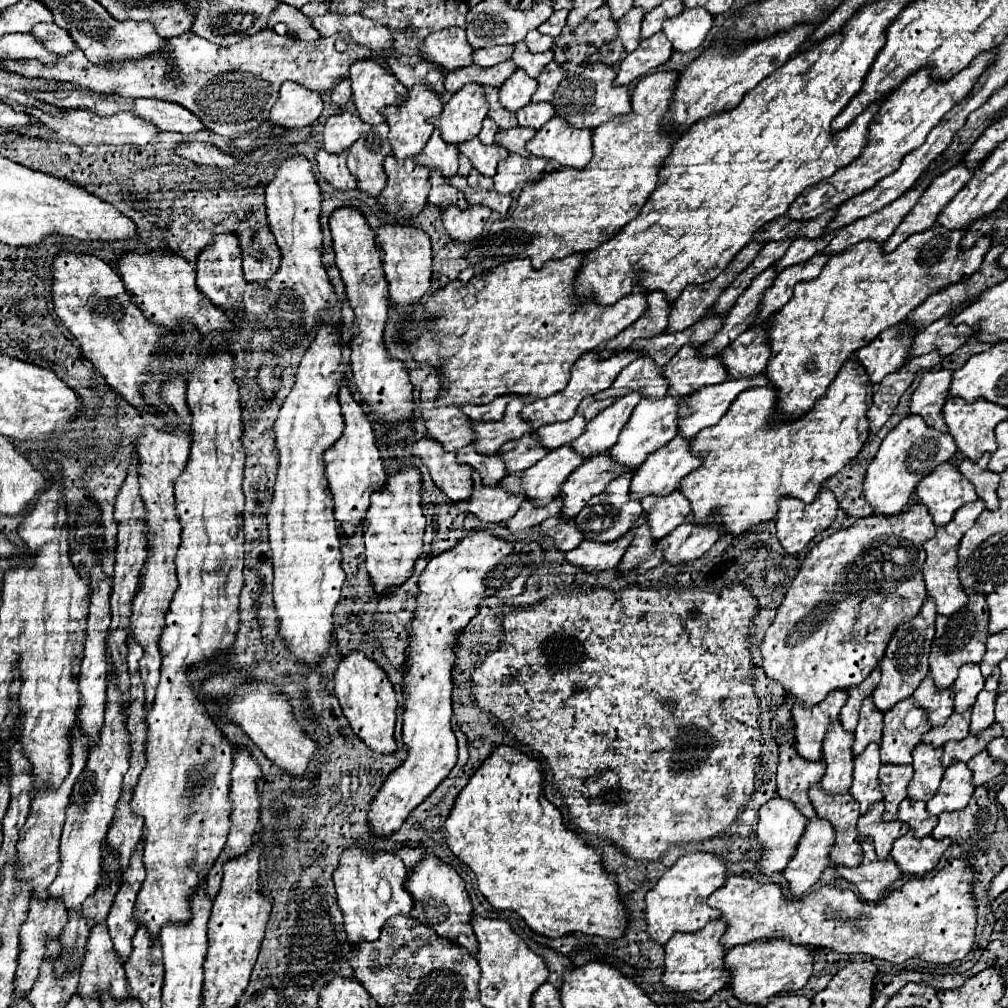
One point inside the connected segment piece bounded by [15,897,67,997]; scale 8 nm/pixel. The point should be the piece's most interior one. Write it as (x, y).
(46, 919)

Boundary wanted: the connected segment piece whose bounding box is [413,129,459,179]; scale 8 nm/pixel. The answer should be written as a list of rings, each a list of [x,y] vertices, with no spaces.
[[[435,129],[423,151],[417,157],[413,157],[413,161],[429,169],[441,169],[443,175],[449,179],[457,173],[457,155],[459,155],[457,145],[441,141],[441,131]]]

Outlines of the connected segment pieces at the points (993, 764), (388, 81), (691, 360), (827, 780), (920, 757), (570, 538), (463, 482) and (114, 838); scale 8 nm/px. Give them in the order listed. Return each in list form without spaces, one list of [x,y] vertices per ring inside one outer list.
[[[983,751],[983,753],[975,755],[975,757],[967,763],[967,767],[973,771],[973,783],[975,783],[975,785],[983,785],[983,783],[991,781],[993,777],[997,777],[999,773],[1003,773],[1005,763],[991,759],[991,757],[987,755],[987,751]]]
[[[361,59],[349,71],[353,101],[361,119],[369,125],[383,123],[381,109],[401,105],[407,99],[407,89],[375,59]]]
[[[685,345],[663,369],[663,377],[669,383],[667,393],[673,393],[675,397],[685,397],[685,393],[693,395],[697,389],[705,385],[717,385],[727,379],[727,371],[717,357],[703,359],[699,355],[699,349]]]
[[[833,721],[823,741],[823,759],[827,763],[827,771],[821,779],[821,787],[825,793],[849,791],[853,777],[851,747],[853,747],[853,733],[845,731],[841,721]]]
[[[919,743],[913,749],[913,767],[915,775],[909,783],[909,797],[913,801],[929,801],[941,783],[945,767],[941,765],[941,747],[933,747],[929,743]]]
[[[559,515],[549,517],[547,521],[541,523],[541,535],[545,539],[555,541],[555,549],[563,553],[575,549],[583,541],[581,533],[575,527],[575,521],[563,521]]]
[[[419,439],[407,445],[411,457],[419,457],[423,465],[429,469],[433,483],[447,495],[449,501],[457,503],[471,495],[471,467],[459,465],[455,461],[455,453],[445,453],[441,443],[433,439]]]
[[[121,797],[117,801],[117,817],[113,817],[113,829],[109,829],[109,847],[117,851],[121,873],[127,869],[129,857],[143,835],[143,821],[129,809],[129,801]]]

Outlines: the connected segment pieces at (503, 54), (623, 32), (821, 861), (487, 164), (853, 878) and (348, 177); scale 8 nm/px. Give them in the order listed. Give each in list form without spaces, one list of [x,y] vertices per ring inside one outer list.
[[[501,45],[501,47],[489,47],[489,49],[477,49],[473,55],[473,61],[479,67],[493,67],[505,59],[511,59],[515,49],[511,49],[511,45]]]
[[[633,7],[629,13],[625,13],[625,17],[621,17],[621,21],[617,21],[619,25],[619,35],[621,41],[625,45],[625,51],[633,51],[639,43],[641,43],[641,21],[643,21],[645,11],[641,7]]]
[[[821,817],[809,821],[797,853],[783,871],[785,879],[789,881],[791,895],[801,897],[811,885],[817,883],[819,875],[829,867],[829,849],[833,847],[833,841],[835,833],[829,821],[823,821]]]
[[[477,137],[461,143],[459,151],[465,157],[469,157],[473,167],[485,177],[493,177],[495,169],[497,169],[497,163],[509,155],[501,145],[483,145]]]
[[[865,839],[863,843],[863,861],[859,867],[837,867],[837,873],[857,887],[865,901],[877,901],[883,891],[901,877],[901,869],[893,859],[879,859],[873,849],[873,841]]]
[[[319,149],[317,163],[325,181],[331,183],[335,189],[347,191],[357,187],[357,177],[353,177],[347,169],[347,151],[333,155],[333,153],[327,153],[325,149]]]

